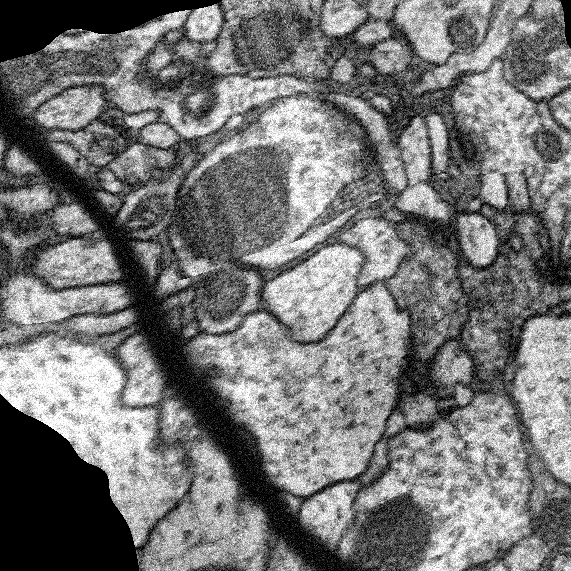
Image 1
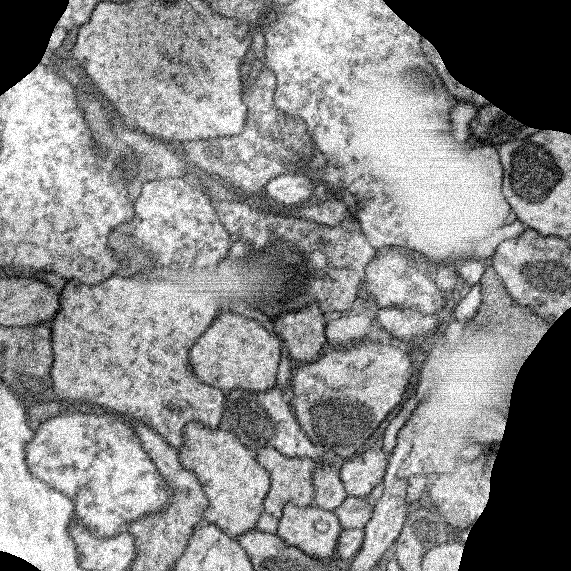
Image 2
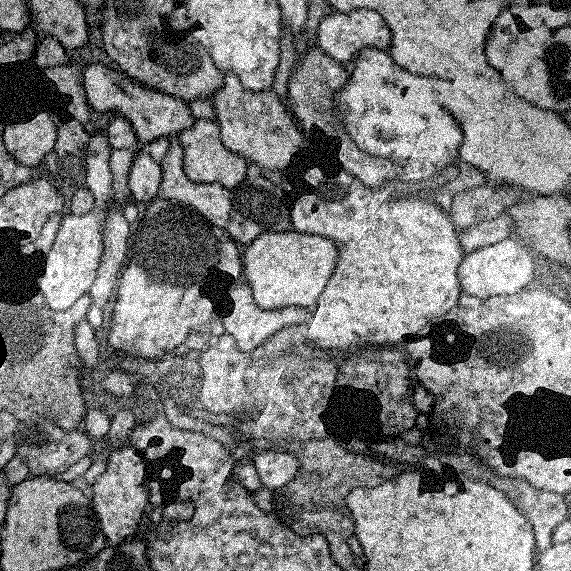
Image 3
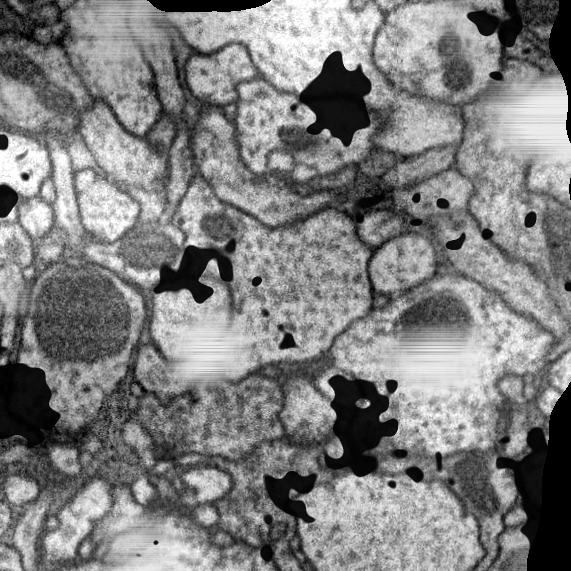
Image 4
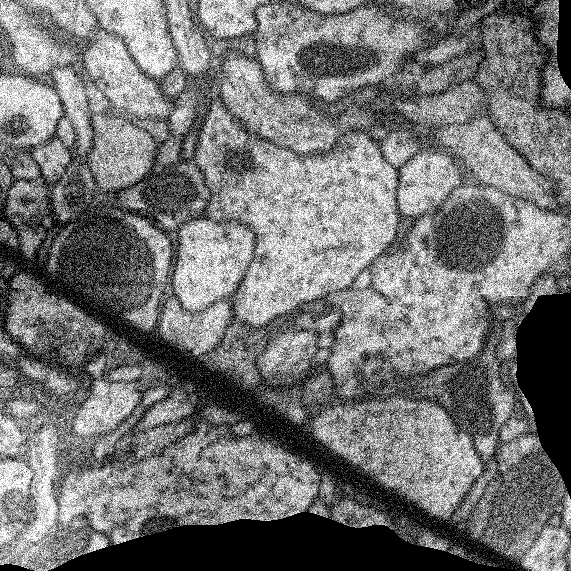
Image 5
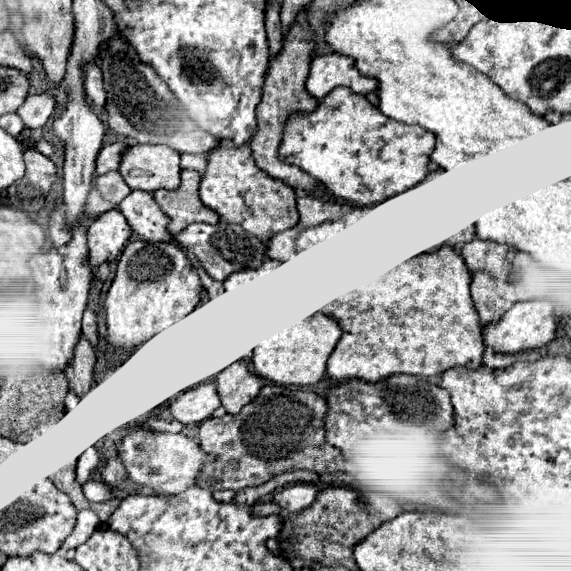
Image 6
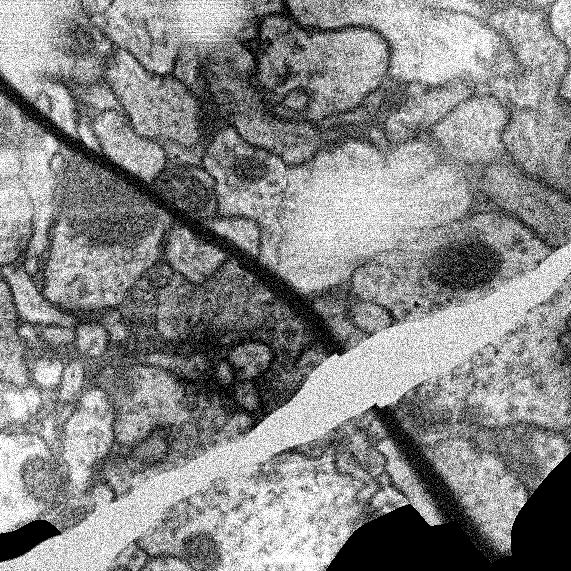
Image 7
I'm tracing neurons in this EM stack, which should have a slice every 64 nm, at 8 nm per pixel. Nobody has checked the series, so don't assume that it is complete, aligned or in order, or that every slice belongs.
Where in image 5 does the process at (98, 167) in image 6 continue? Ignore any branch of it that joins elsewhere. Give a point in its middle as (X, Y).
(22, 167)

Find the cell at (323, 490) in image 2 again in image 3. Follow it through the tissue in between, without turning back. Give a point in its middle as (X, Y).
(157, 149)

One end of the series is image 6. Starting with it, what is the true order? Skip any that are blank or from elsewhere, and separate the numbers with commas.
6, 2, 3, 7, 4, 5, 1

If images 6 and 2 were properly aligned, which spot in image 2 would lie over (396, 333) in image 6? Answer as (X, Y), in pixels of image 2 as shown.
(133, 332)

